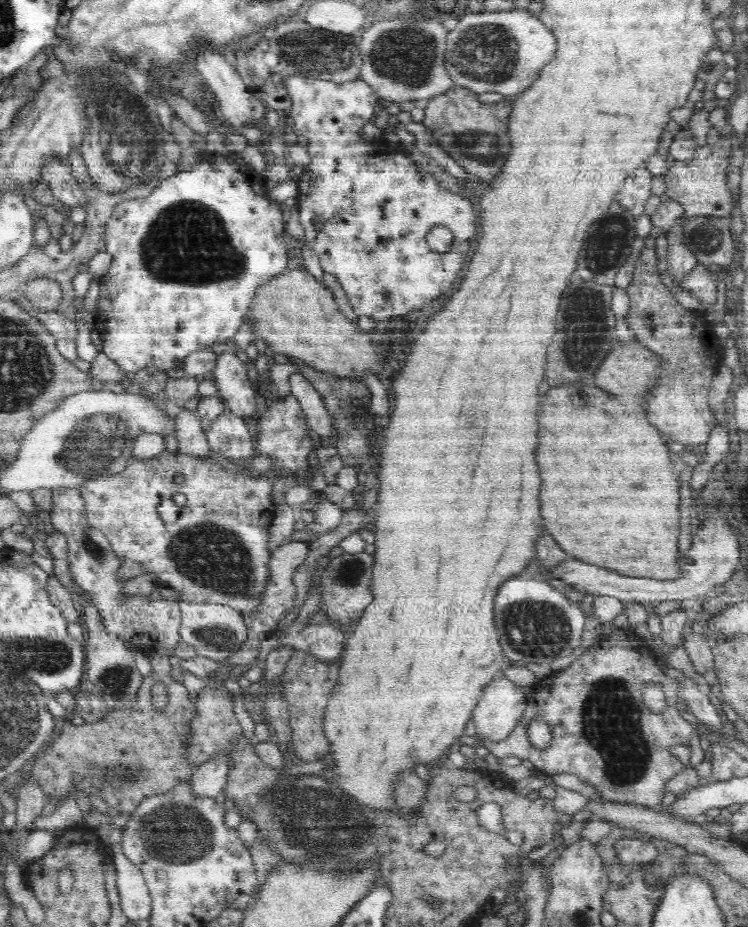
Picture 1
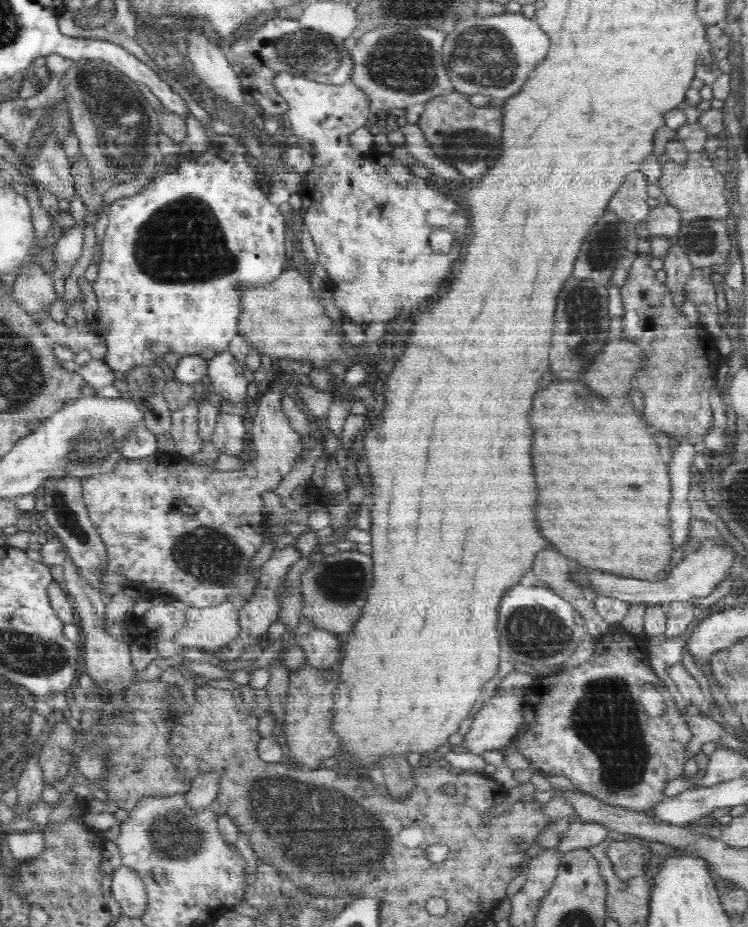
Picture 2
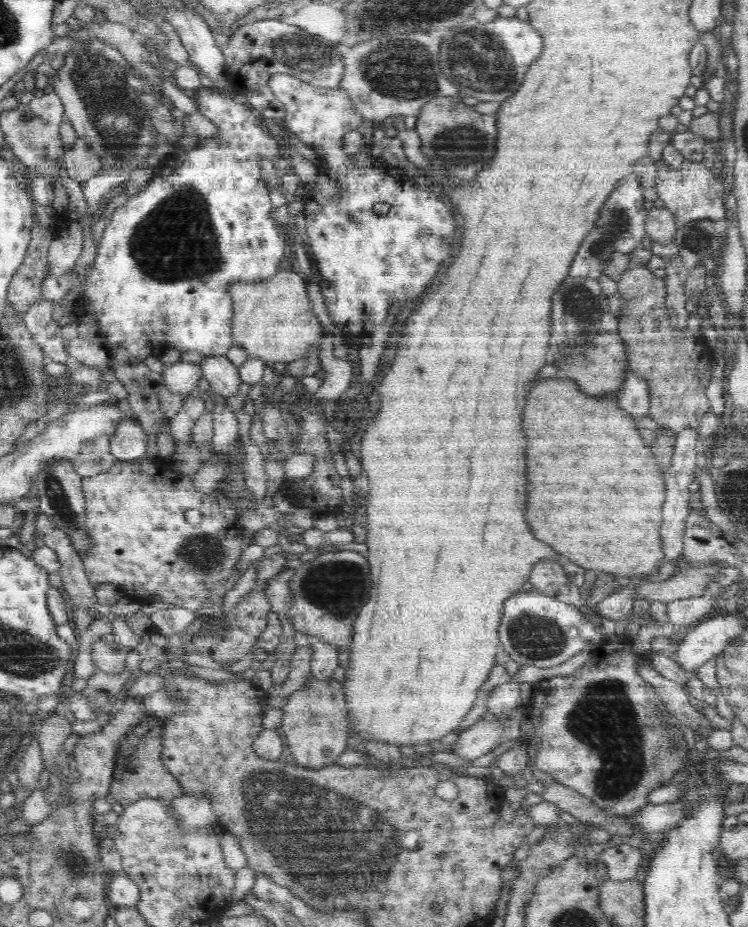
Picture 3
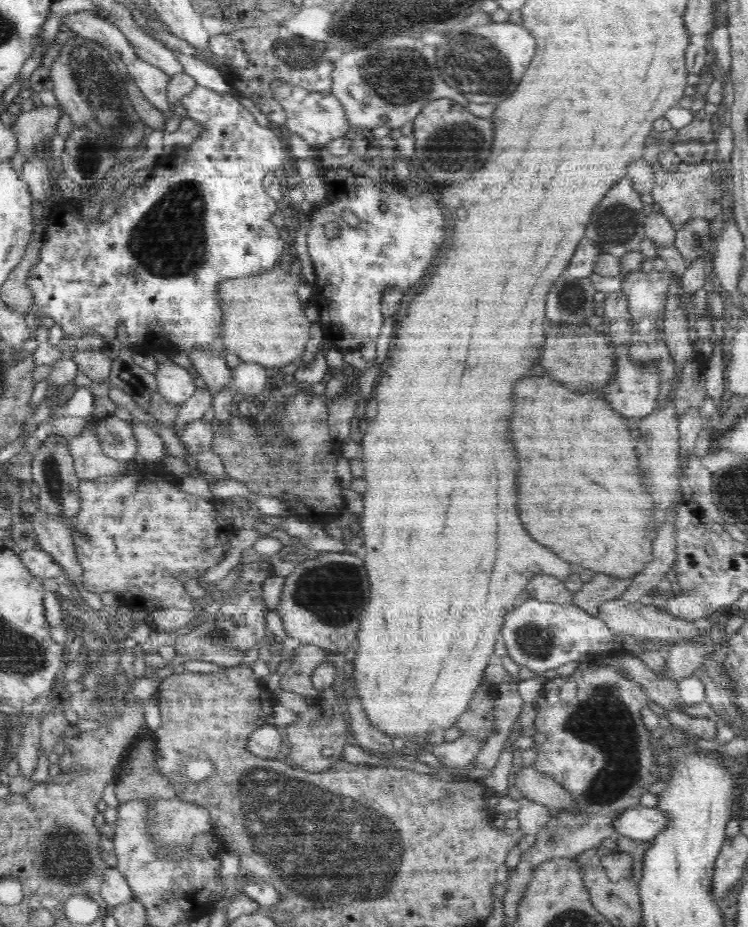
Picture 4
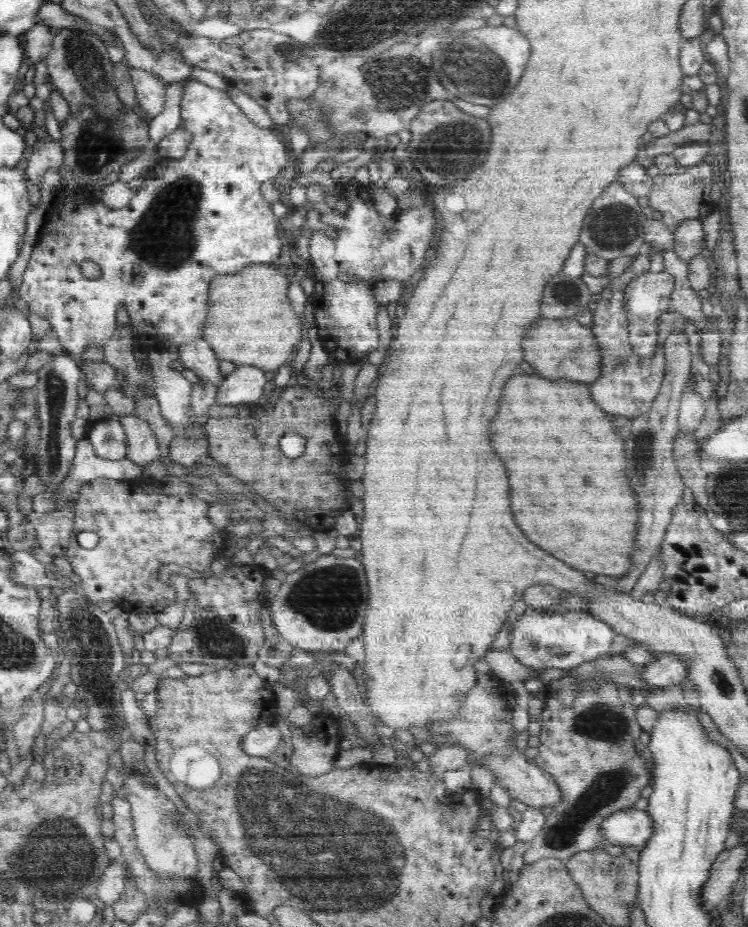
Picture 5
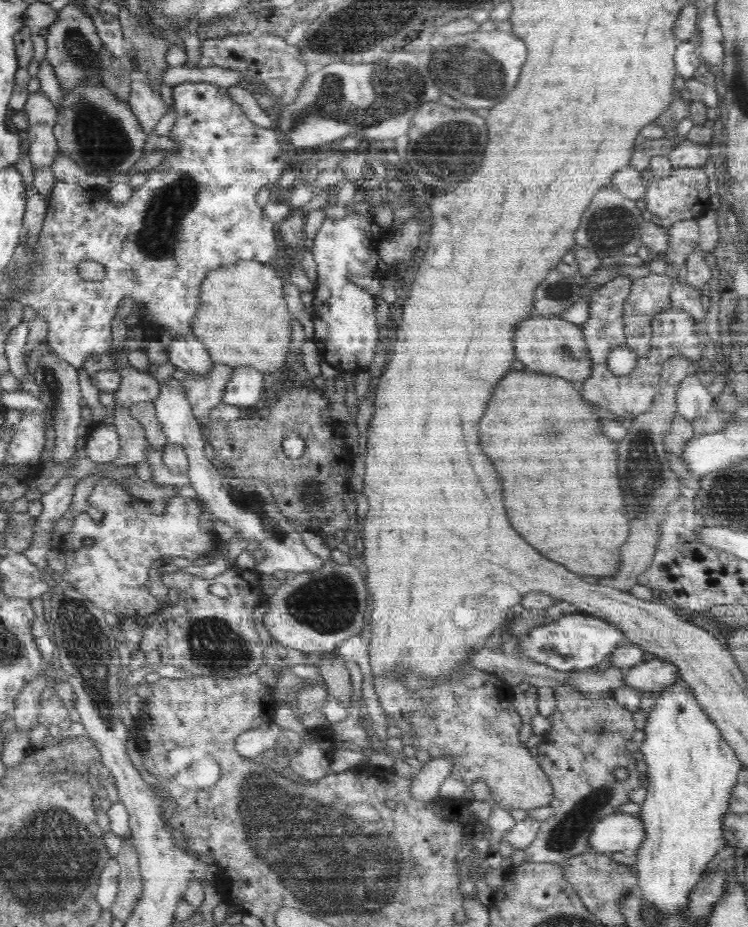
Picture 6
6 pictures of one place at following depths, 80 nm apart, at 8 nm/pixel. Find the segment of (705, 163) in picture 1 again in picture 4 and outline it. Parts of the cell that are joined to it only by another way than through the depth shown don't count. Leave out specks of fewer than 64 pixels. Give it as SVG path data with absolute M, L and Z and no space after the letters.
M702 162L700 164L680 163L674 172L659 170L656 175L654 188L651 190L654 203L661 208L661 213L668 218L674 230L680 230L683 224L692 219L711 221L722 214L720 186L712 180L717 165Z

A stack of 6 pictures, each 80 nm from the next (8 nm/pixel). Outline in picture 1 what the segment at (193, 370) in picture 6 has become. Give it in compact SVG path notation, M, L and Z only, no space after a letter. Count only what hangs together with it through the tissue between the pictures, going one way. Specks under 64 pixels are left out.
M230 352L220 354L211 372L226 411L242 417L244 422L257 419L256 392L248 378L247 368L238 356Z

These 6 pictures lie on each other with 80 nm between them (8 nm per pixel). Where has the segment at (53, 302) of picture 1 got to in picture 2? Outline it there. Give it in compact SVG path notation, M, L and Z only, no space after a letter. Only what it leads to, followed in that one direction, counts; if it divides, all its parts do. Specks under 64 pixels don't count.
M27 263L19 272L9 296L24 307L28 313L38 314L50 308L57 295L54 279L38 263Z

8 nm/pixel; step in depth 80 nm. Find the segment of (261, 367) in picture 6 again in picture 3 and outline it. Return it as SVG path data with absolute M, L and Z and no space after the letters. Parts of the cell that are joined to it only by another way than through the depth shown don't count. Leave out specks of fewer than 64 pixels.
M280 270L273 277L260 282L235 282L229 286L229 295L233 302L232 341L233 346L246 351L248 359L258 358L264 363L291 363L304 358L314 350L316 343L324 338L321 323L315 318L315 312L307 293L308 279L294 270Z

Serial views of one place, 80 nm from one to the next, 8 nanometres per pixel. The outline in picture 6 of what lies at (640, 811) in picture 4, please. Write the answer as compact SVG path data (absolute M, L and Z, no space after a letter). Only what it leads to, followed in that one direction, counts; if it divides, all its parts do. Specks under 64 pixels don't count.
M614 813L594 826L588 851L596 855L624 850L637 850L646 836L638 815Z

